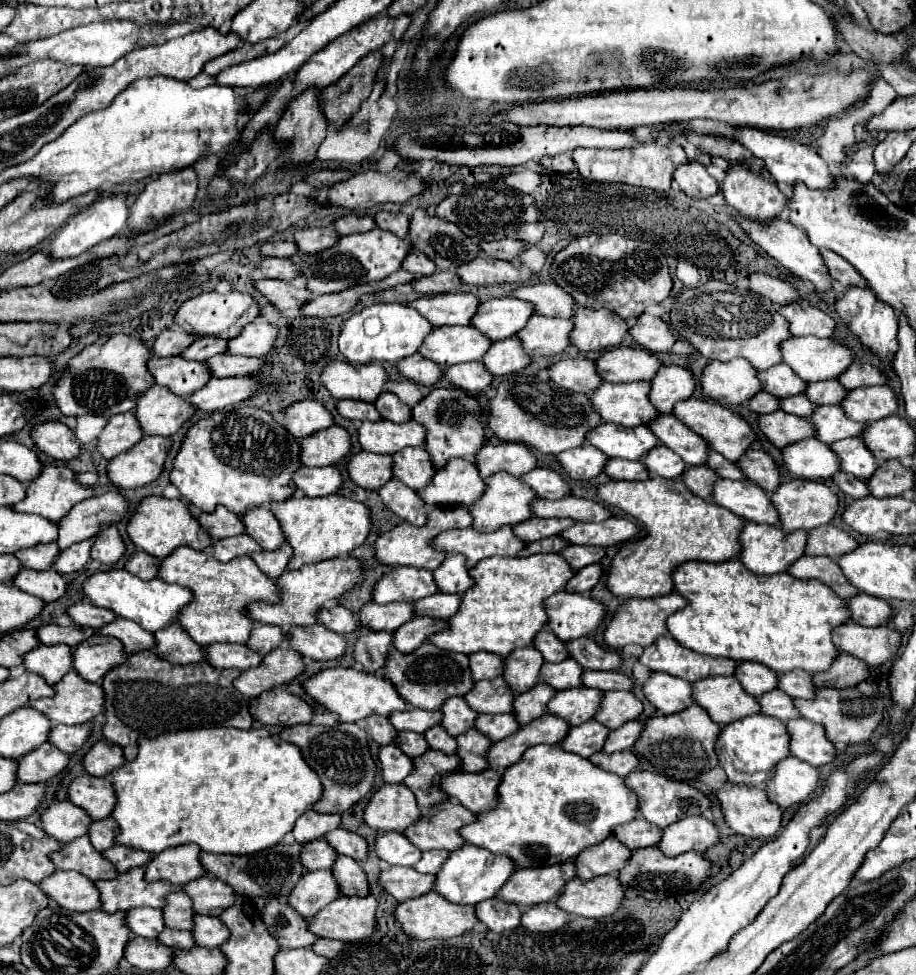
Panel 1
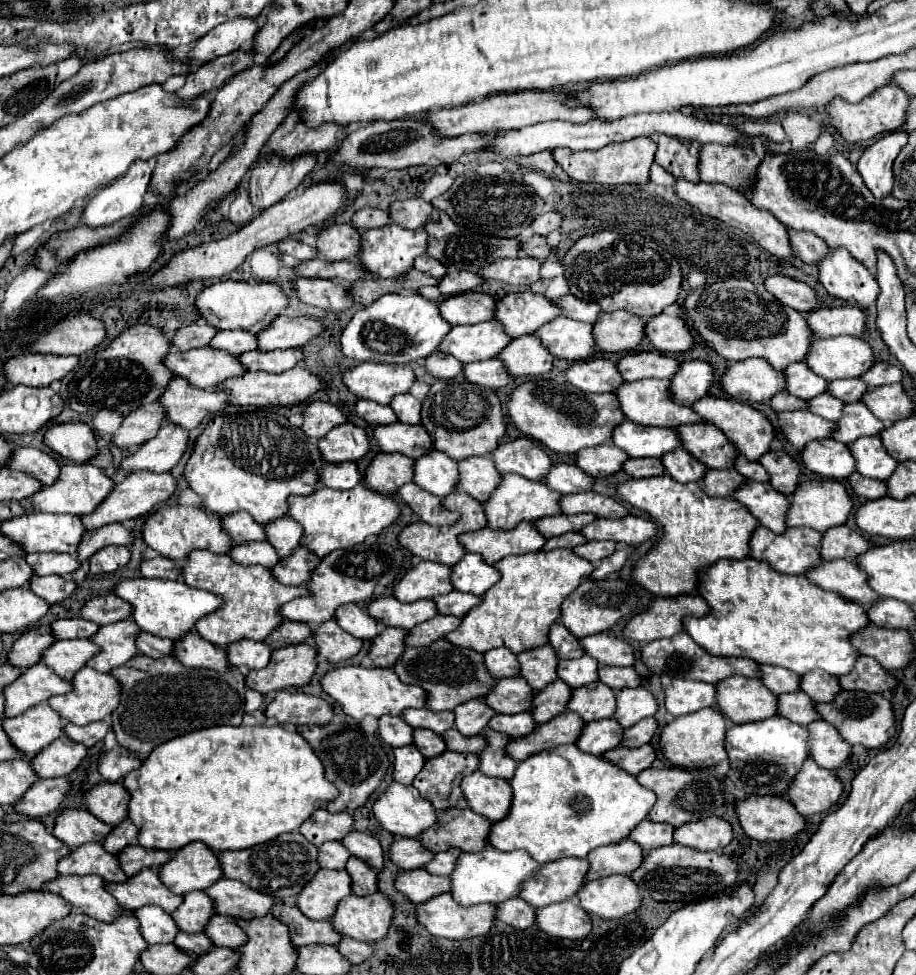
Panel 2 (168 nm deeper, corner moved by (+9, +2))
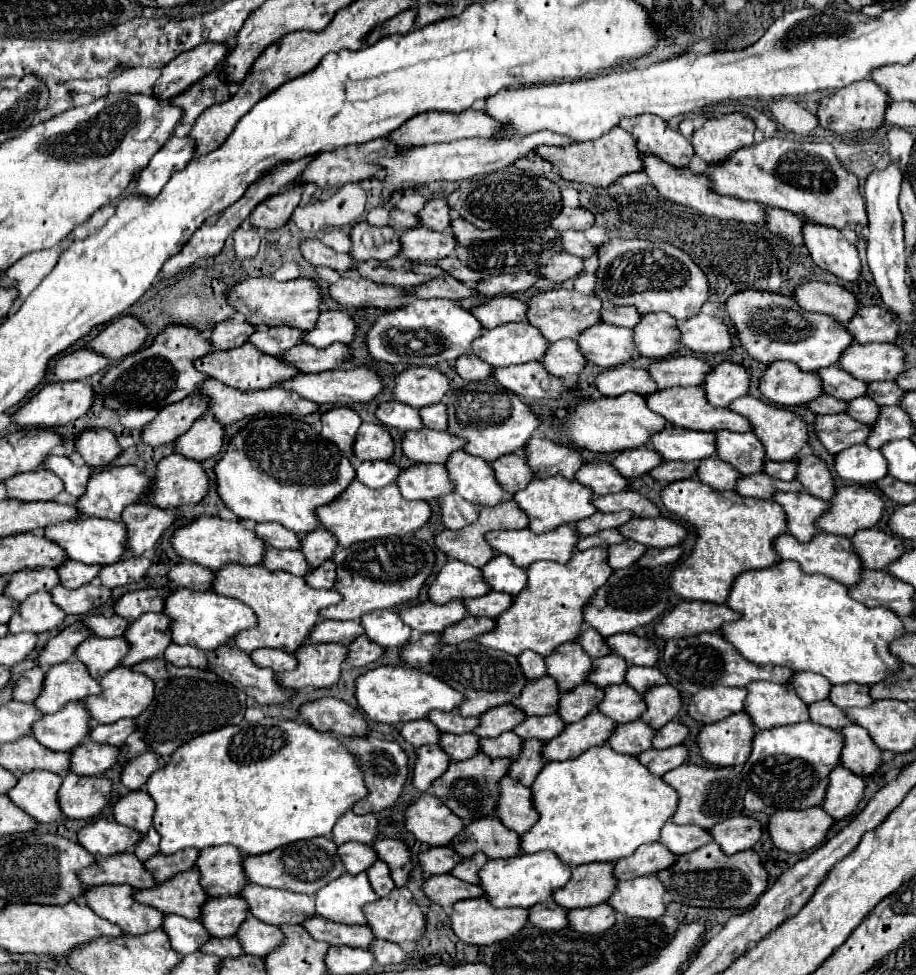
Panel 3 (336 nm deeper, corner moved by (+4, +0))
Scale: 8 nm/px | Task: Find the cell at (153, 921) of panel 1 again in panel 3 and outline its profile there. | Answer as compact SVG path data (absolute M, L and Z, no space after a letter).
M172 913L164 915L162 929L168 935L172 949L176 953L180 953L180 955L194 953L194 949L198 951L198 947L202 943L206 943L206 939L210 939L210 935L202 927L202 923L190 921L190 919L182 919L180 915L172 915Z

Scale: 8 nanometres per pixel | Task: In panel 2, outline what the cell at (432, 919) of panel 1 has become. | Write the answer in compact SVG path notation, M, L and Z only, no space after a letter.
M451 893L417 905L419 923L435 937L471 939L487 935L495 923L495 905L457 905Z

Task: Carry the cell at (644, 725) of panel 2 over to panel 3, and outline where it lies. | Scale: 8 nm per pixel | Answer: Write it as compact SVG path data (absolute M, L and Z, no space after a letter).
M670 721L654 733L652 747L654 749L666 749L670 745L680 745L686 739L686 735L688 735L688 729L680 721Z

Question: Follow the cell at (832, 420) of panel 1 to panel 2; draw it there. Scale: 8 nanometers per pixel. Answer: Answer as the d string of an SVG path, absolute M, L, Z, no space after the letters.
M851 403L843 409L843 419L837 421L837 431L833 433L833 439L849 445L857 441L859 437L879 435L885 429L883 421L877 419L867 405L863 403Z

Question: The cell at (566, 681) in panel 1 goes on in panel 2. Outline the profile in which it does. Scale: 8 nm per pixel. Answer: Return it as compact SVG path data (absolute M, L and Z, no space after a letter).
M583 655L579 659L569 659L569 661L561 659L557 673L559 673L559 679L563 679L573 689L577 689L581 685L597 681L597 669L599 669L597 661L593 661L593 657L589 655Z

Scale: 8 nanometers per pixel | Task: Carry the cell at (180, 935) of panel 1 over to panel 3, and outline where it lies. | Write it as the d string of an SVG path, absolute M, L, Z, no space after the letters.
M220 937L220 939L208 939L202 947L200 947L202 953L208 953L208 955L218 955L220 959L226 959L226 957L238 957L242 955L244 951L238 947L238 941L234 937Z

